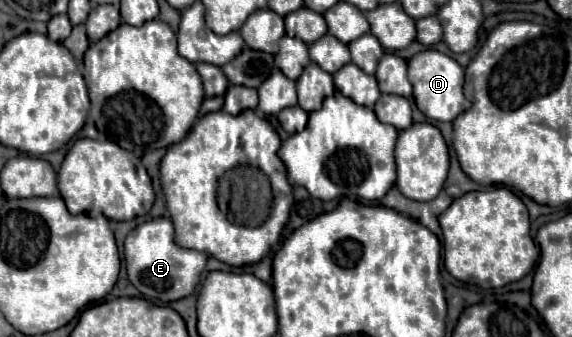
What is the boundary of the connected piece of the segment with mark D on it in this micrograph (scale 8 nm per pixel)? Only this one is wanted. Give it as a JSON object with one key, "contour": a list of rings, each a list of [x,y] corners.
{"contour":[[[433,49],[417,53],[409,61],[409,81],[413,85],[417,109],[433,121],[453,121],[457,115],[465,113],[471,107],[471,101],[467,101],[463,95],[463,67],[449,55]]]}

